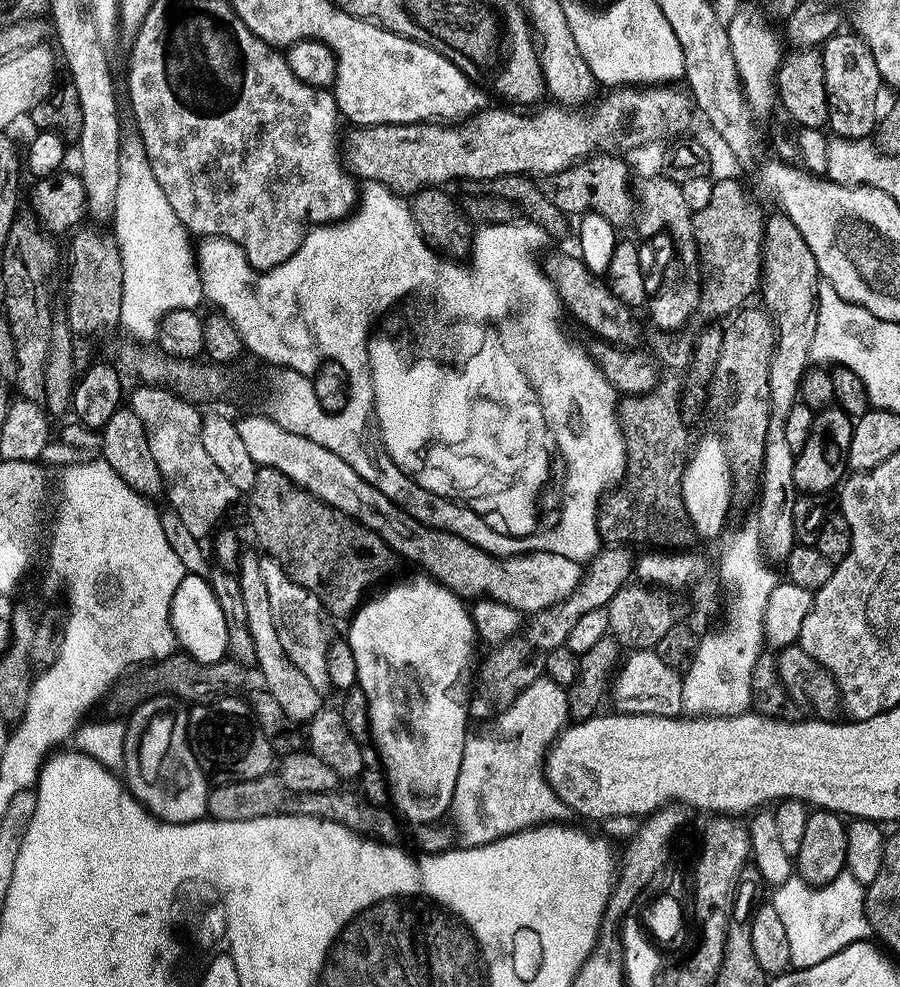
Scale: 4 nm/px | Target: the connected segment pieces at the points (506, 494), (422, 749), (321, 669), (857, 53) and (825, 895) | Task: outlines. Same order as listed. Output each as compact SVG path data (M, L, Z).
M379 337L372 344L370 363L376 367L376 400L380 400L380 420L384 420L384 436L388 436L393 462L430 494L463 502L481 514L496 512L508 534L524 536L538 528L536 499L550 480L550 437L540 397L529 377L516 365L517 357L496 342L488 339L484 352L472 356L464 372L448 372L448 368L428 364L428 360L408 364L408 356L400 352L400 342L387 337Z
M416 575L420 576L410 577L385 596L365 599L351 617L346 639L358 662L357 685L368 698L372 740L380 747L380 756L384 759L391 803L396 803L395 811L405 821L430 824L439 821L443 817L440 815L452 807L464 744L470 735L470 701L474 691L472 659L476 656L478 637L469 605L431 576Z
M261 559L261 570L270 596L270 610L274 612L274 622L278 626L278 638L282 638L282 646L290 654L290 660L313 683L314 690L322 694L327 693L332 688L332 682L326 668L326 658L334 633L328 625L330 613L325 608L324 601L310 594L310 590L298 586L298 582L291 580L277 560Z
M857 34L844 35L830 37L820 52L828 99L827 127L833 128L832 132L842 139L865 139L877 131L876 99L880 96L882 81L867 42Z
M847 872L841 873L837 878L824 886L811 886L799 876L791 876L784 883L773 889L773 896L770 896L770 903L774 906L782 926L790 940L791 965L797 968L809 968L825 961L838 950L844 949L846 945L859 943L869 935L868 916L865 914L865 885L860 884L853 875Z

